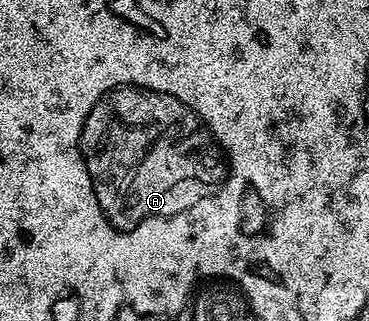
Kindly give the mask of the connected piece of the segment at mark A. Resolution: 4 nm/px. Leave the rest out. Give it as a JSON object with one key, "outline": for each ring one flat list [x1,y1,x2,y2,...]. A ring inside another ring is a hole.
{"outline":[[115,82,115,86,99,90,99,94,95,94,95,102,87,106,83,122,79,122,75,150,79,150,79,162,83,162,83,174,87,174,87,182,91,182,93,196,97,196,97,204,101,204,99,218,103,218,103,222,107,222,107,230,111,230,111,234,119,234,119,238,135,234,135,230,139,230,139,226,147,226,147,222,175,222,175,218,191,214,199,202,211,202,215,194,223,194,223,190,227,190,227,182,235,178,235,154,223,146,223,138,219,138,219,134,215,134,215,126,203,118,203,110,199,110,199,106,191,106,191,102,187,102,187,98,179,98,179,94,171,95,171,90,159,90,159,86,147,86,147,82]]}

